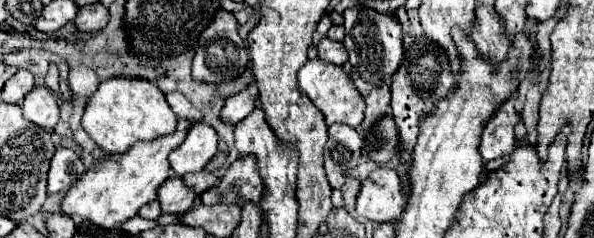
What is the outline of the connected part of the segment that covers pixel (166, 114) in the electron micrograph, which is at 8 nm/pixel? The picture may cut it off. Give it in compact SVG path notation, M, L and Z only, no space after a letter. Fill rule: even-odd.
M114 76L100 82L96 94L88 100L82 126L106 154L116 154L128 150L138 140L172 134L172 130L176 130L176 114L168 106L162 90L152 82L132 76Z

